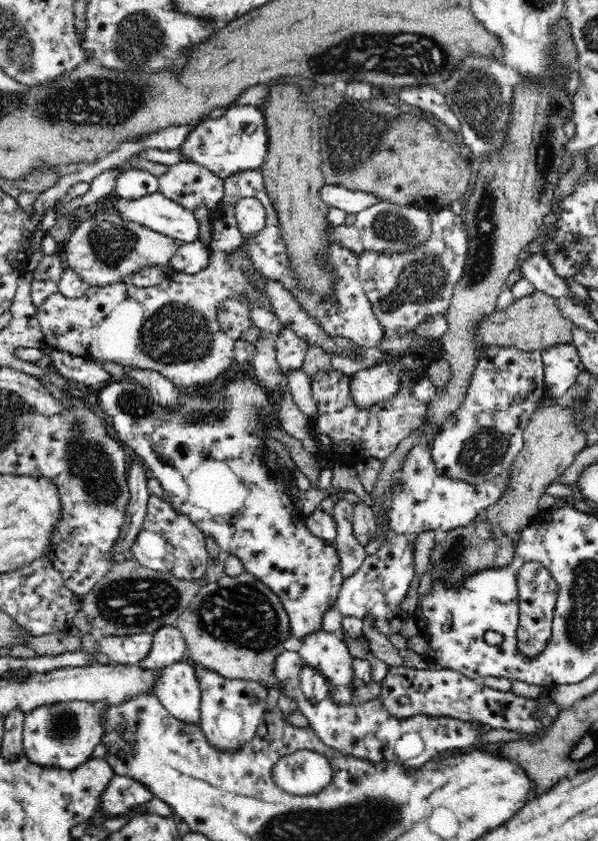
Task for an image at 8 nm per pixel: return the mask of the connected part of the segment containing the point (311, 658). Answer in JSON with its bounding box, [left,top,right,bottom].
[299,629,354,706]

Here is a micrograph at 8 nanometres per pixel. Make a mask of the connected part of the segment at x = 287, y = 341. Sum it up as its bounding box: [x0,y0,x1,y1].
[275,329,308,372]

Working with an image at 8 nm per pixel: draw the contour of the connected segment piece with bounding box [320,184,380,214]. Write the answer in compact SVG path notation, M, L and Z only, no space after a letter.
M326 184L323 188L320 188L320 198L328 205L328 208L336 207L348 214L356 214L361 209L380 200L380 198L370 193L354 192L338 185Z

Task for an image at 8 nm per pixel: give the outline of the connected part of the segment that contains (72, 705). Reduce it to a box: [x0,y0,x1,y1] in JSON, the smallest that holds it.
[23,700,111,769]

